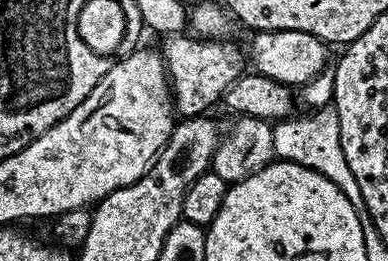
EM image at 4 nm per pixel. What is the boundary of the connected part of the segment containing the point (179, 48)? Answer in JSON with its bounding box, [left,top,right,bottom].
[163,33,246,116]

